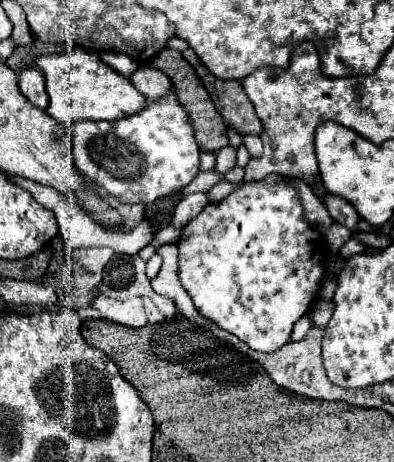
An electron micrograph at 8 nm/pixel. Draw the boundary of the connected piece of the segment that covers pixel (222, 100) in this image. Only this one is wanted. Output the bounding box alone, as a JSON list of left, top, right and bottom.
[181,49,263,135]

